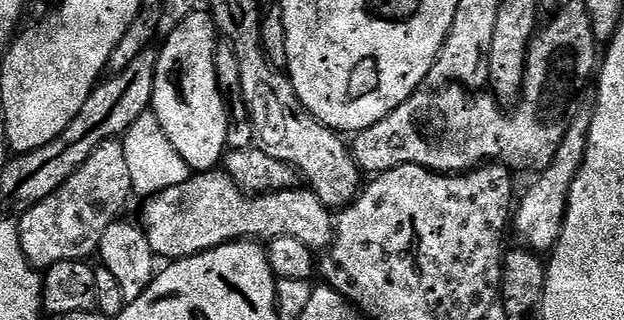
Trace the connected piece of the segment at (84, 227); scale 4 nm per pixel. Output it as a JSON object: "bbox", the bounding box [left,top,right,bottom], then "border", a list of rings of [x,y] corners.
{"bbox":[17,139,134,270],"border":[[[121,139],[106,140],[51,196],[44,198],[35,206],[27,208],[21,213],[22,220],[17,221],[18,233],[24,254],[30,263],[39,270],[45,270],[56,262],[69,260],[86,260],[97,253],[100,238],[104,238],[104,230],[123,215],[122,207],[129,202],[134,192],[132,174],[128,174],[128,158],[124,158],[124,146]]]}

